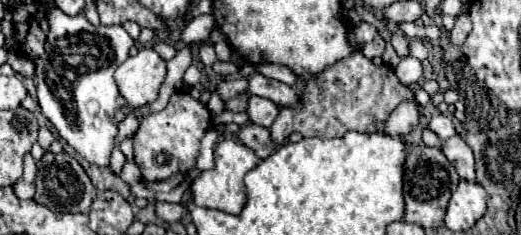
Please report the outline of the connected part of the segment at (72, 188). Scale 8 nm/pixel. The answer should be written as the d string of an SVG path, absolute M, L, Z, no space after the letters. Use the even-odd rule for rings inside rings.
M45 153L37 163L37 177L35 177L35 197L33 201L39 205L49 207L51 211L59 213L89 213L93 199L97 197L97 189L89 181L83 167L67 153Z

